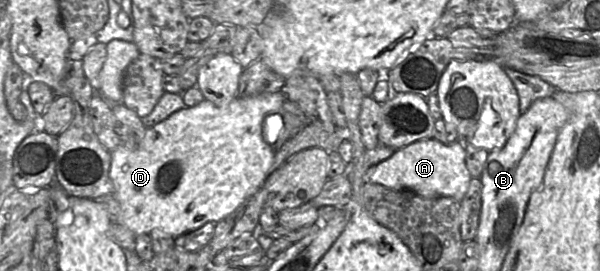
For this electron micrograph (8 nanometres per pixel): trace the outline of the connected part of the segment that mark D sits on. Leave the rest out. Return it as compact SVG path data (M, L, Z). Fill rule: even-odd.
M282 91L249 97L237 96L229 104L221 107L217 107L212 102L204 100L194 107L186 106L156 125L148 127L143 140L136 147L126 148L123 144L117 146L111 152L110 178L115 188L115 198L121 206L121 223L119 224L123 224L136 236L140 234L149 234L151 231L157 230L175 238L182 234L192 232L207 222L217 223L234 212L257 192L270 175L270 168L277 150L275 145L269 142L264 133L265 120L268 116L275 114L283 116L283 105L285 101L286 97Z

